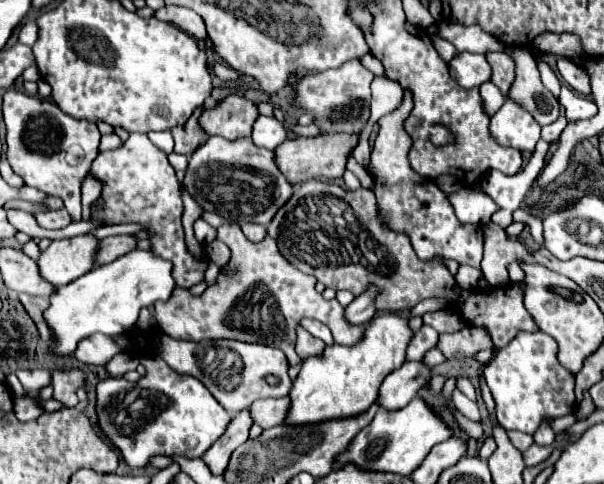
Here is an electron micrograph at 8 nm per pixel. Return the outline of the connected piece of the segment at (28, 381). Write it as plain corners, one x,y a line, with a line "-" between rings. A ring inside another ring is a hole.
19,369
17,377
27,391
39,391
51,383
51,373
47,369
33,369
33,371

